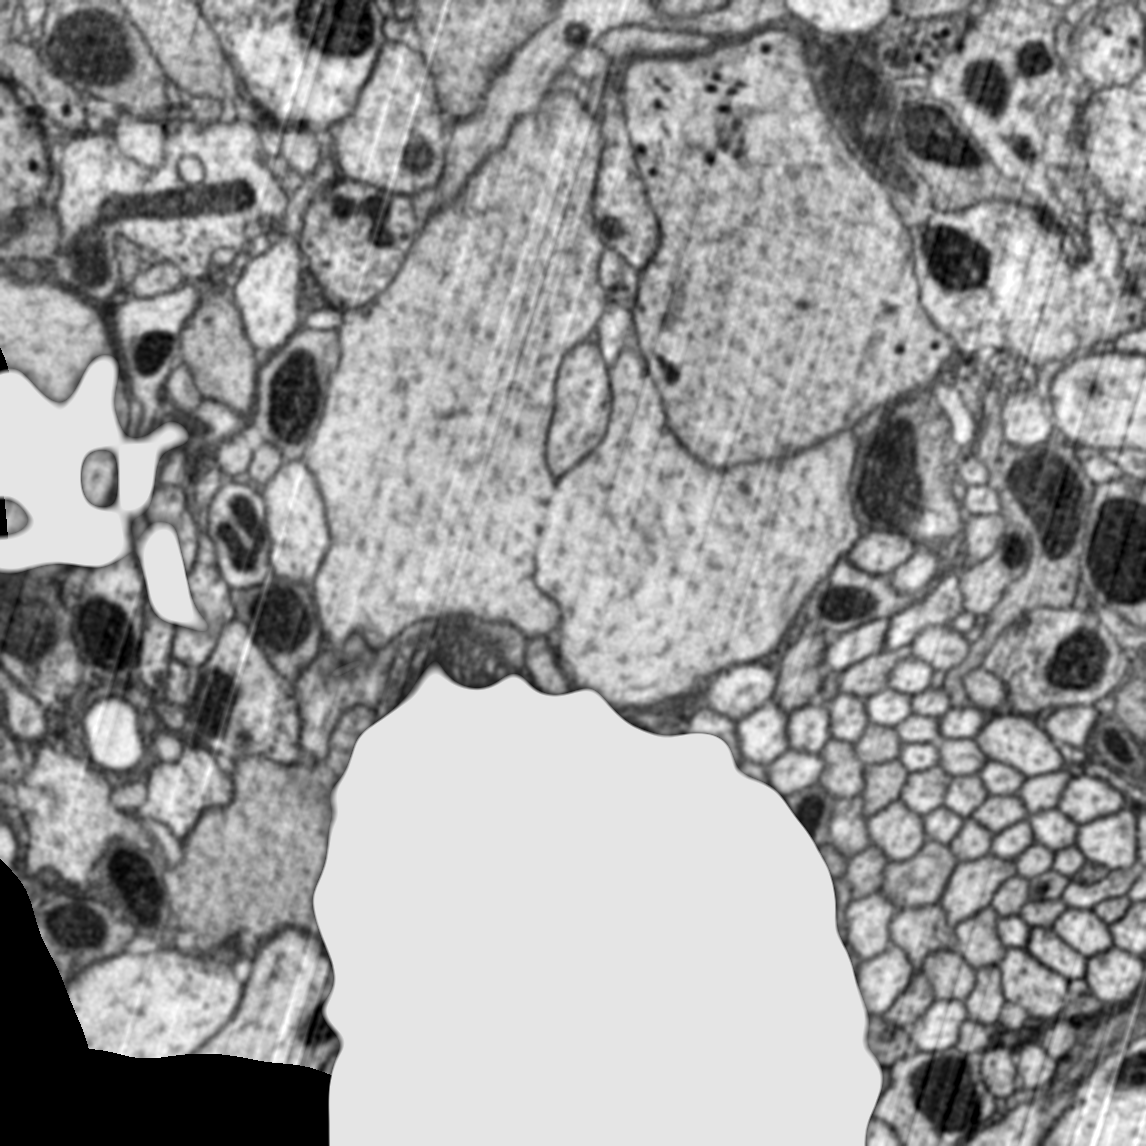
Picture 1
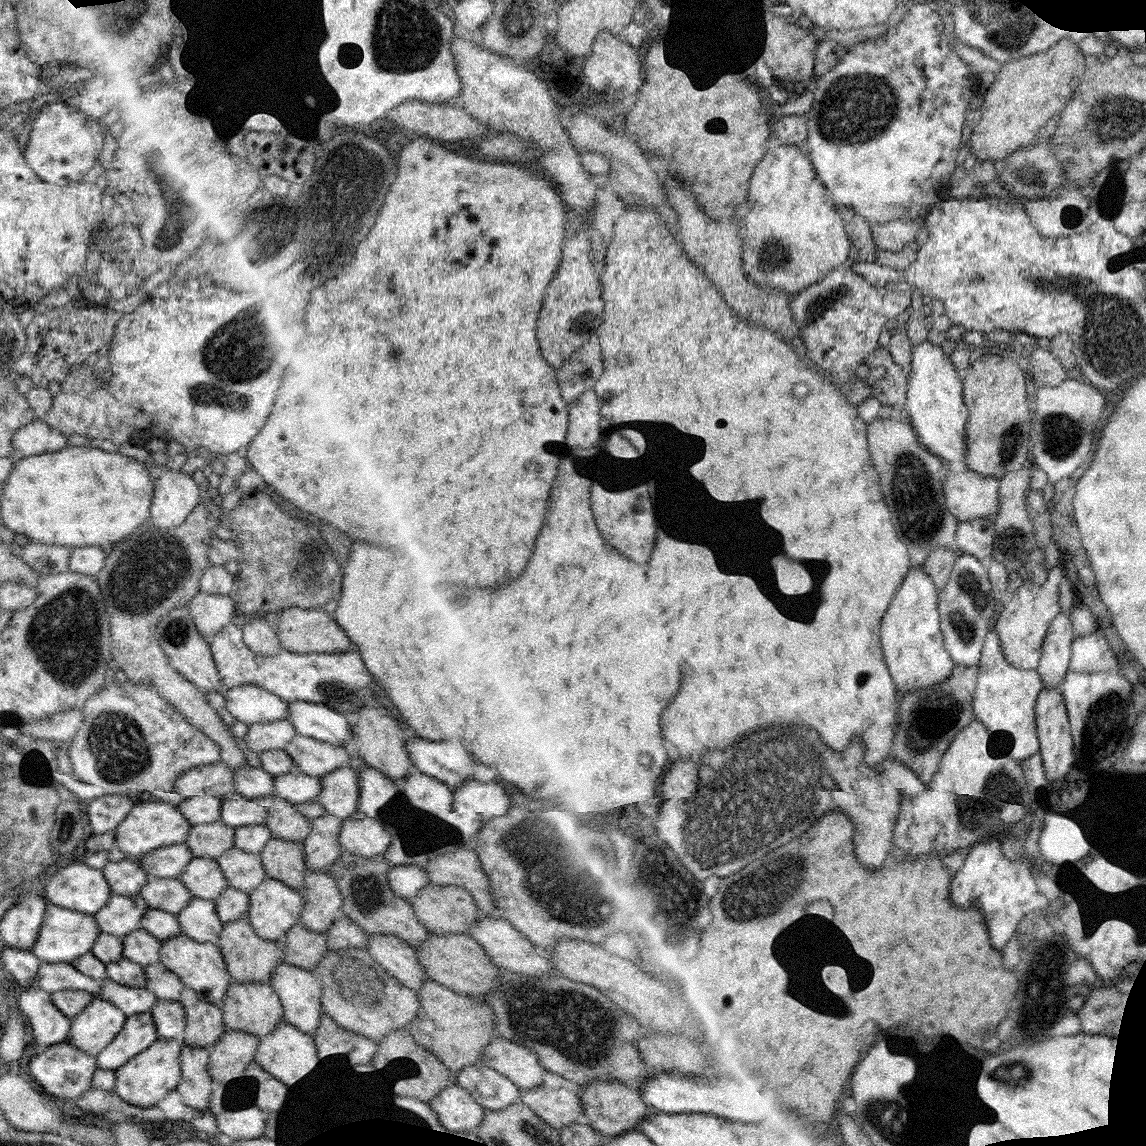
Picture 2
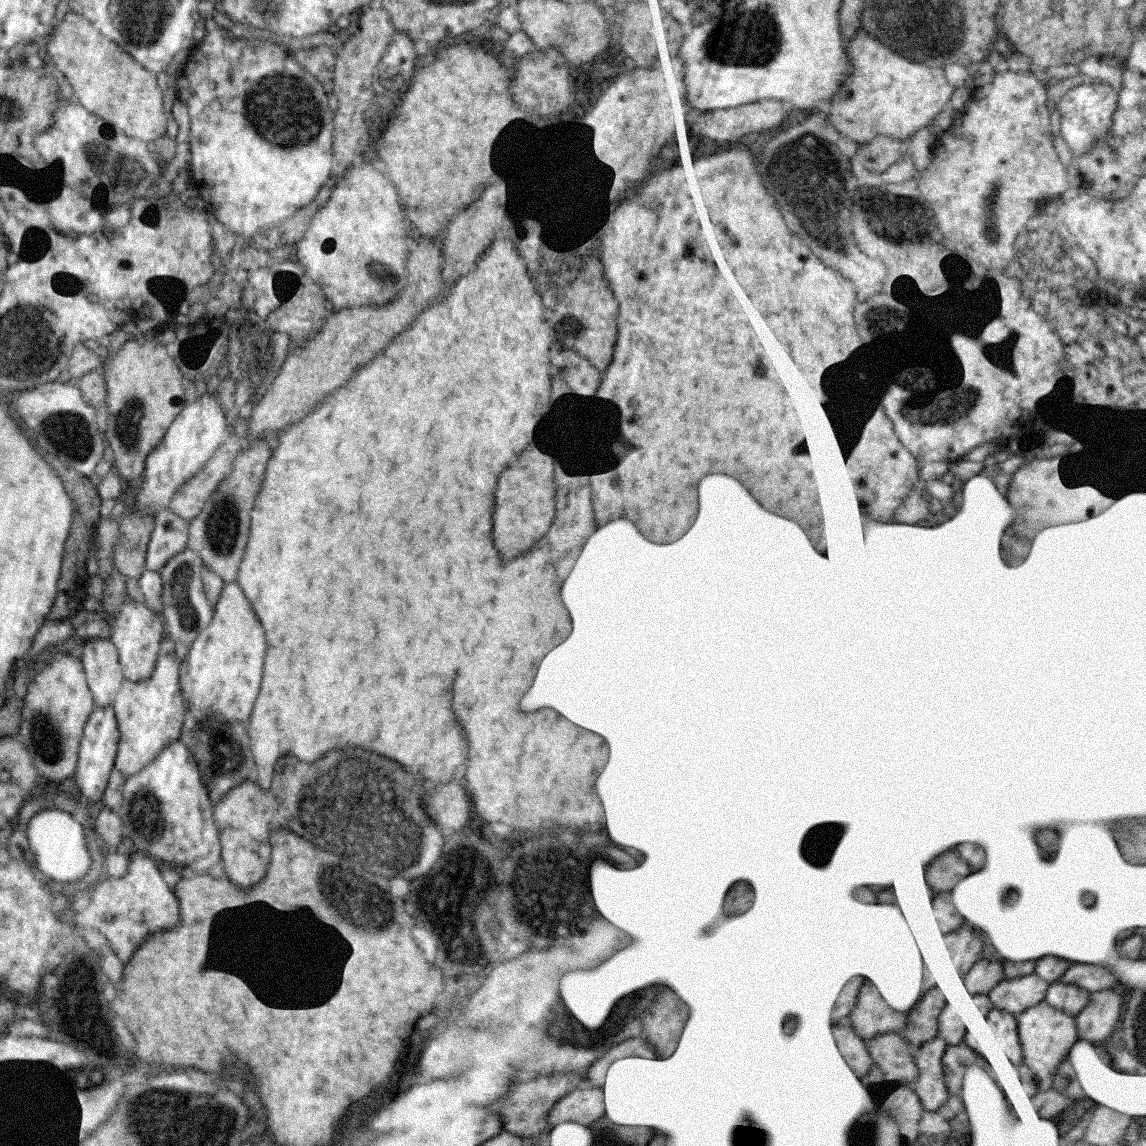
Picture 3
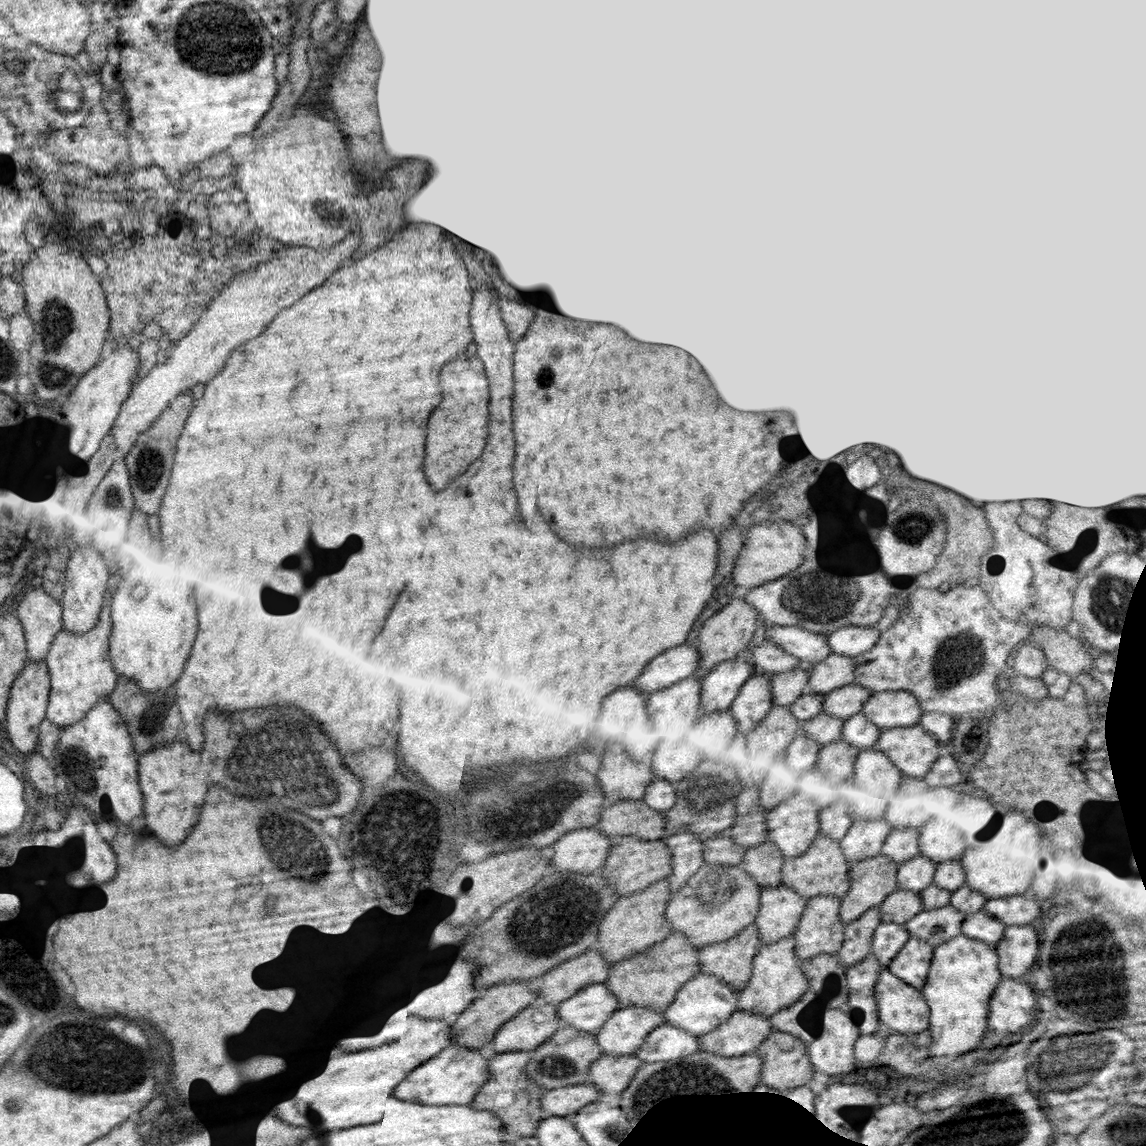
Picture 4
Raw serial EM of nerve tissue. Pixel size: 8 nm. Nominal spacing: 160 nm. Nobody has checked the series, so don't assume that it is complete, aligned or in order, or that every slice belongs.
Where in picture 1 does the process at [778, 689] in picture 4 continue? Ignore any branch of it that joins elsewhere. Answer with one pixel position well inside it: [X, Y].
[868, 678]

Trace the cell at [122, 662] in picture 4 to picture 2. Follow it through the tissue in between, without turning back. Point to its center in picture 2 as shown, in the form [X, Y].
[911, 645]

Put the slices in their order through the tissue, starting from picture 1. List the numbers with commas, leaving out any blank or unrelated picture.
1, 2, 3, 4

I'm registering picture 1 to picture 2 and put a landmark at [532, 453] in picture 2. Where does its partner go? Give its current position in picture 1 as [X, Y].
[668, 357]

